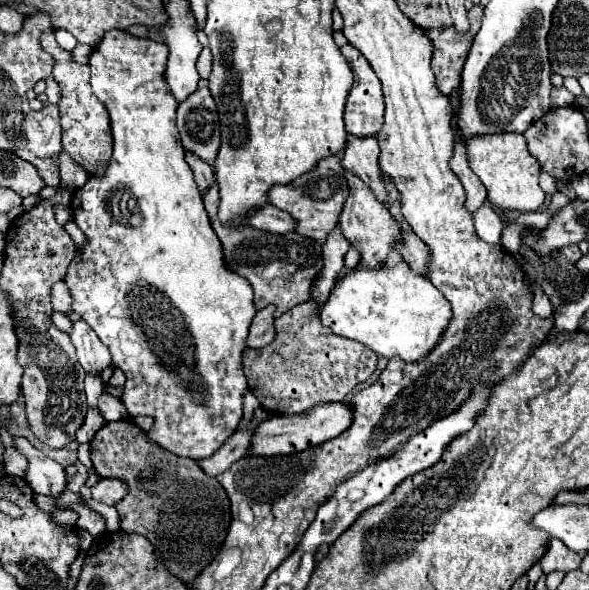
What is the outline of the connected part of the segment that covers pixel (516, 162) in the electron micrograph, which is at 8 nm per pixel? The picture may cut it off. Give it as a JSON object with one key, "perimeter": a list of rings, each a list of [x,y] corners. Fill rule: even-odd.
{"perimeter":[[[509,132],[509,134],[485,134],[485,136],[473,136],[467,142],[471,168],[487,188],[489,200],[501,208],[501,210],[537,210],[545,194],[539,188],[539,168],[537,160],[531,158],[523,134]]]}

